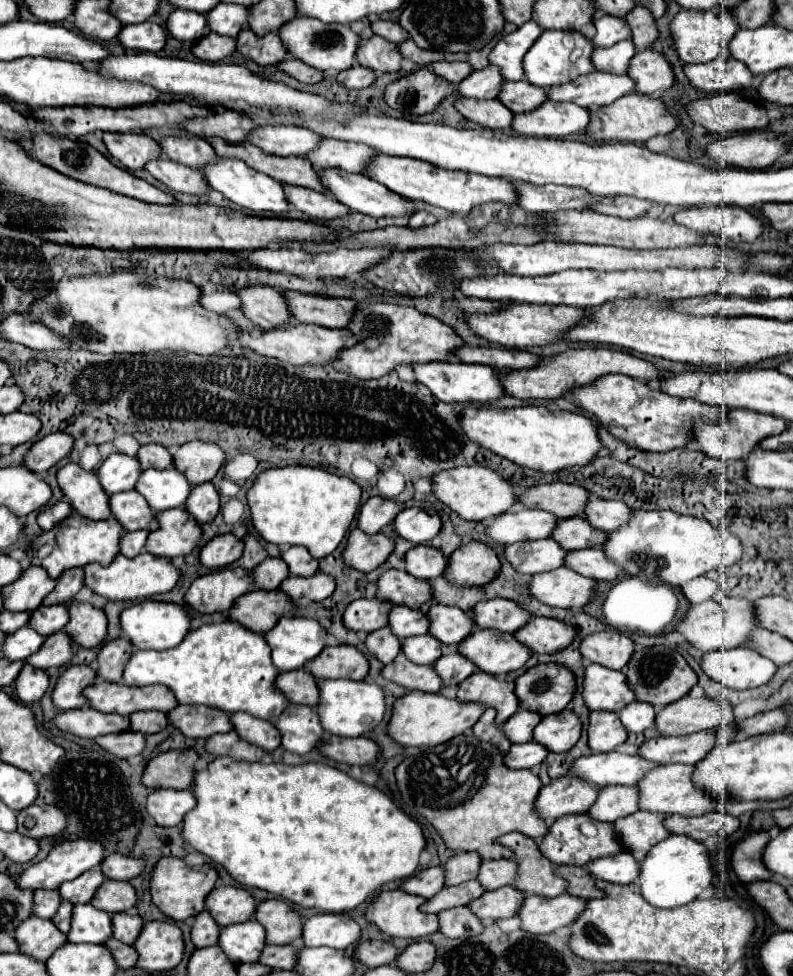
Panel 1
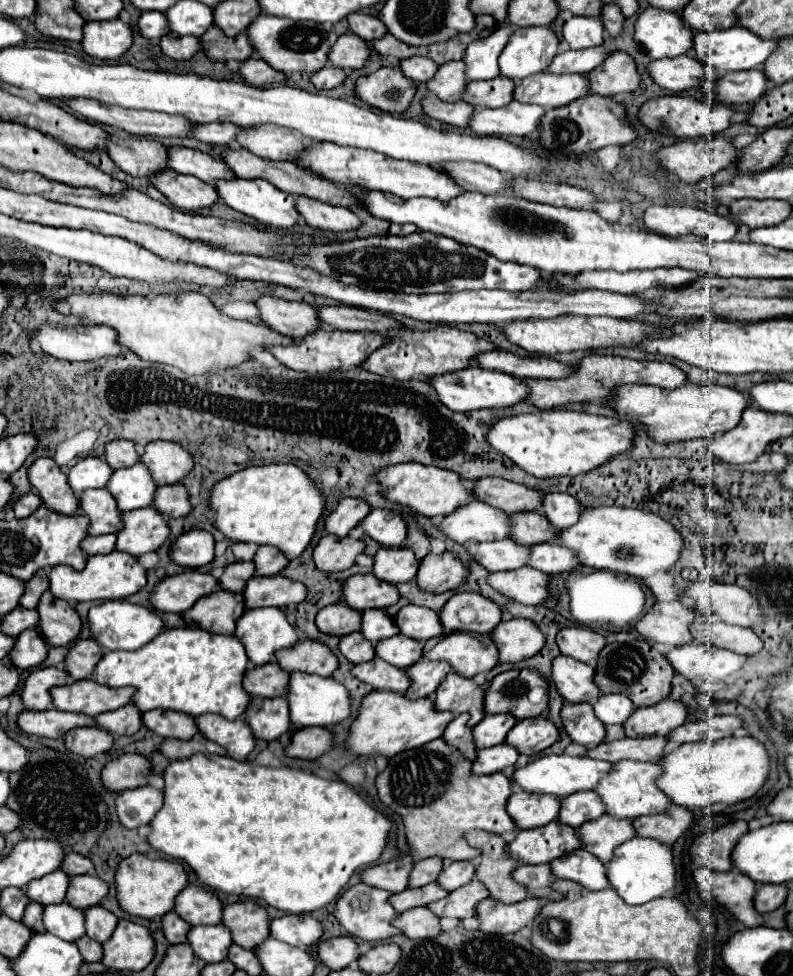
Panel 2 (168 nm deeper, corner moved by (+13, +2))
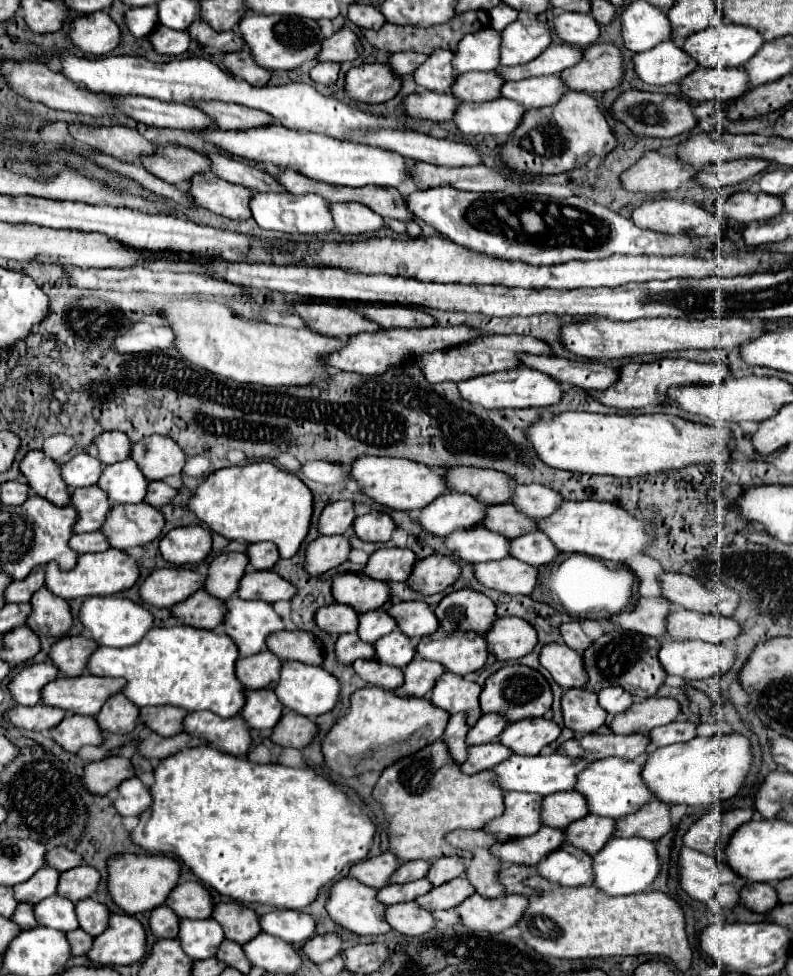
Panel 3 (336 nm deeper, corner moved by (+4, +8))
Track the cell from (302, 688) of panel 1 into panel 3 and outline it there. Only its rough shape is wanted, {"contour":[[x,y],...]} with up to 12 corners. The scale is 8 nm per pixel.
{"contour":[[271,651],[239,657],[235,675],[247,689],[273,689],[281,659]]}

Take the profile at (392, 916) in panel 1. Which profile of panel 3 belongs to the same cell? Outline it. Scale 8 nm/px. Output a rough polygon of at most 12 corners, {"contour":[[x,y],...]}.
{"contour":[[343,877],[325,909],[357,935],[391,931],[375,889]]}

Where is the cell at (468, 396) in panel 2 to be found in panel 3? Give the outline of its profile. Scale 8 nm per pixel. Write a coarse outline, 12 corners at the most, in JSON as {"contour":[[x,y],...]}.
{"contour":[[525,365],[459,383],[483,409],[549,407],[561,383]]}

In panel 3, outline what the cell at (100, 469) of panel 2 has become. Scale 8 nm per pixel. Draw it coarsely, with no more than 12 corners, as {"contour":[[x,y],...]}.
{"contour":[[79,453],[61,465],[69,489],[95,485],[103,463]]}

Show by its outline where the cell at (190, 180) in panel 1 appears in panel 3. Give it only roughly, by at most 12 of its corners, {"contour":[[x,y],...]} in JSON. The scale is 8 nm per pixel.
{"contour":[[213,173],[191,179],[199,207],[229,219],[251,219],[253,191]]}

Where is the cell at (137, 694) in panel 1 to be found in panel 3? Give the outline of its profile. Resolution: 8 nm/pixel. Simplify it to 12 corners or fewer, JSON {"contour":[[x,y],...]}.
{"contour":[[57,677],[41,703],[97,715],[125,679]]}

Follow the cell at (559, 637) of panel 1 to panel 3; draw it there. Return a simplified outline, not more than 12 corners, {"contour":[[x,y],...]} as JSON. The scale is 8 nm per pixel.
{"contour":[[503,617],[485,633],[499,661],[533,651],[537,633],[523,619]]}

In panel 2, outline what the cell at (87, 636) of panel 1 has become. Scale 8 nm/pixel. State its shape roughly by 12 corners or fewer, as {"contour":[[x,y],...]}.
{"contour":[[46,591],[36,609],[50,647],[70,645],[82,621],[68,601]]}

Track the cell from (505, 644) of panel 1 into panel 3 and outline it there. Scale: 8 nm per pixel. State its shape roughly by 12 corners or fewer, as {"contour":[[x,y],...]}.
{"contour":[[473,631],[423,637],[415,649],[455,675],[479,671],[489,655]]}

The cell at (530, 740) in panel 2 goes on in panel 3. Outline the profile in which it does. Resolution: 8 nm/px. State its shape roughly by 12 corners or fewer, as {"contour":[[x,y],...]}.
{"contour":[[547,717],[509,723],[497,741],[515,755],[537,755],[559,725]]}

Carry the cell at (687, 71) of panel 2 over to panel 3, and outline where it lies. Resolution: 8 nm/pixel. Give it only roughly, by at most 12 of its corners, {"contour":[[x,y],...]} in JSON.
{"contour":[[673,41],[633,55],[649,85],[677,83],[697,67]]}

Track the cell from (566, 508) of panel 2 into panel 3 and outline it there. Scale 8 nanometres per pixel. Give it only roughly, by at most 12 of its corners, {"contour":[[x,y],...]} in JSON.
{"contour":[[533,483],[515,485],[509,503],[537,519],[563,499]]}

